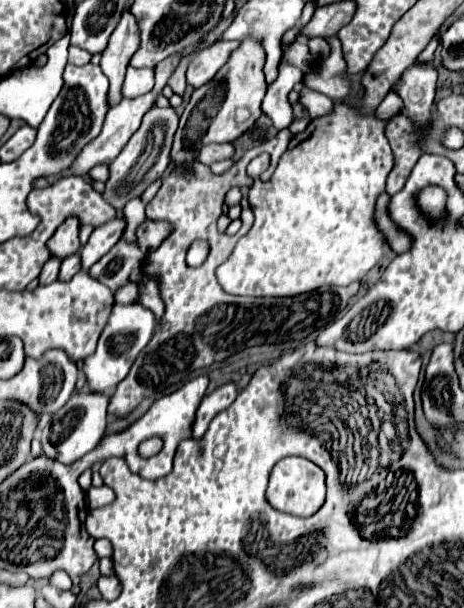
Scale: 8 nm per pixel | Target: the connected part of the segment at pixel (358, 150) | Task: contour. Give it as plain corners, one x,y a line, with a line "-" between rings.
335,103
333,113
329,113
327,117
319,117
319,121
309,123
307,131
311,131
311,127
313,127
313,131
307,139
305,139
305,131
299,133
297,137
293,137
293,141
297,141
297,145
289,147
283,153
275,173
271,175
271,179
265,181
265,183
255,181
253,187
249,189
249,203
251,203
251,209
255,213
255,223
249,229
249,233
239,239
231,257
217,269
217,279
219,279
219,285
223,287
223,291
227,291
231,295
243,295
243,297
295,297
295,295
301,295
301,293
307,293
307,291
315,291
321,285
345,287
353,281
361,281
365,277
365,273
371,267
375,267
375,263
381,259
381,255
387,247
383,243
383,235
375,229
375,221
373,221
375,199
385,191
387,175
393,169
393,153
391,153
391,147
387,145
387,139
383,137
383,125
387,125
387,121
379,121
375,115
359,117
359,113
355,113
355,109
349,107
347,103

